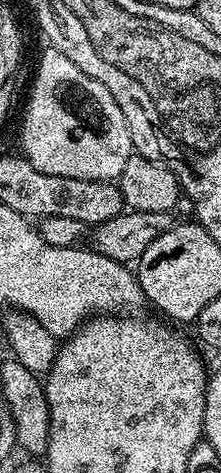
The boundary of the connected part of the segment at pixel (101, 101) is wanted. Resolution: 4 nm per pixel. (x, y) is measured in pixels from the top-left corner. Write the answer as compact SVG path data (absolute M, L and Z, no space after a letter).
M52 48L42 52L33 78L33 91L21 122L21 146L24 157L39 172L96 182L120 179L123 164L135 152L127 120L115 104L115 96L99 80L71 64L63 52Z

